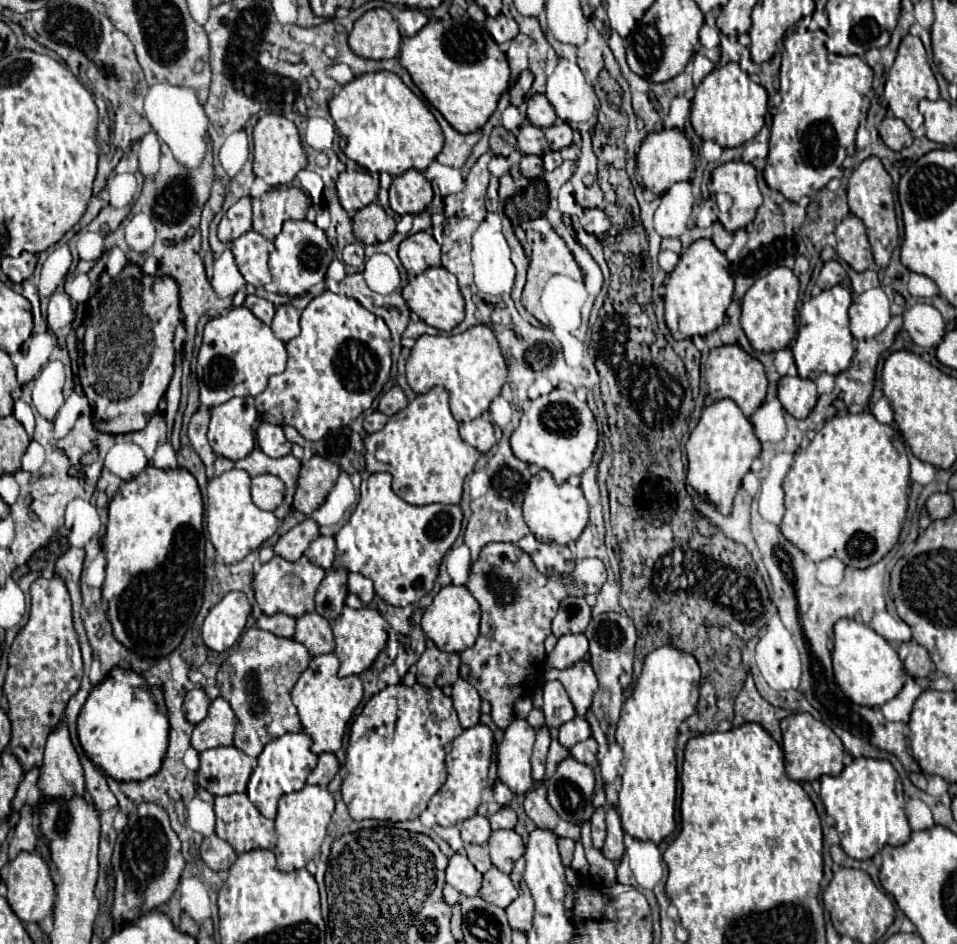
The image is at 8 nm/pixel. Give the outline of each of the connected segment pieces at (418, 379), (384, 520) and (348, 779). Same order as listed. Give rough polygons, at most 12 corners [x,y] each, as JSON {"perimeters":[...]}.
{"perimeters":[[[489,326],[423,334],[407,382],[449,392],[457,422],[489,410],[507,364]],[[371,474],[335,536],[391,606],[419,602],[463,512],[413,506]],[[387,686],[351,724],[353,820],[413,820],[463,732],[441,688]]]}

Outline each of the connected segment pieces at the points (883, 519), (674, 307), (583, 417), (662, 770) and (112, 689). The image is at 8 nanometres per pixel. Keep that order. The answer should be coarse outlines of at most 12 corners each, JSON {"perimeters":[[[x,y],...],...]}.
{"perimeters":[[[871,412],[833,416],[783,482],[813,562],[879,562],[909,458]],[[693,242],[667,276],[665,322],[675,340],[723,324],[729,262]],[[575,392],[533,400],[519,460],[563,484],[591,466],[597,420]],[[675,646],[645,656],[621,708],[617,812],[633,838],[675,830],[677,726],[701,670]],[[121,666],[77,720],[115,780],[153,776],[167,752],[159,686]]]}

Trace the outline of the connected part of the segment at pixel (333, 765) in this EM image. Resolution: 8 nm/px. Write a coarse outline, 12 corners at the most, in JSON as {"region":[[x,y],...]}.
{"region":[[319,754],[307,784],[327,788],[339,770],[337,756]]}

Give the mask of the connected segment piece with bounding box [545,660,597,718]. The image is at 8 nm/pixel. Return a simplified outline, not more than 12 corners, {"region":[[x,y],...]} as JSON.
{"region":[[581,660],[567,670],[551,668],[547,680],[565,686],[577,716],[585,718],[597,678]]}

